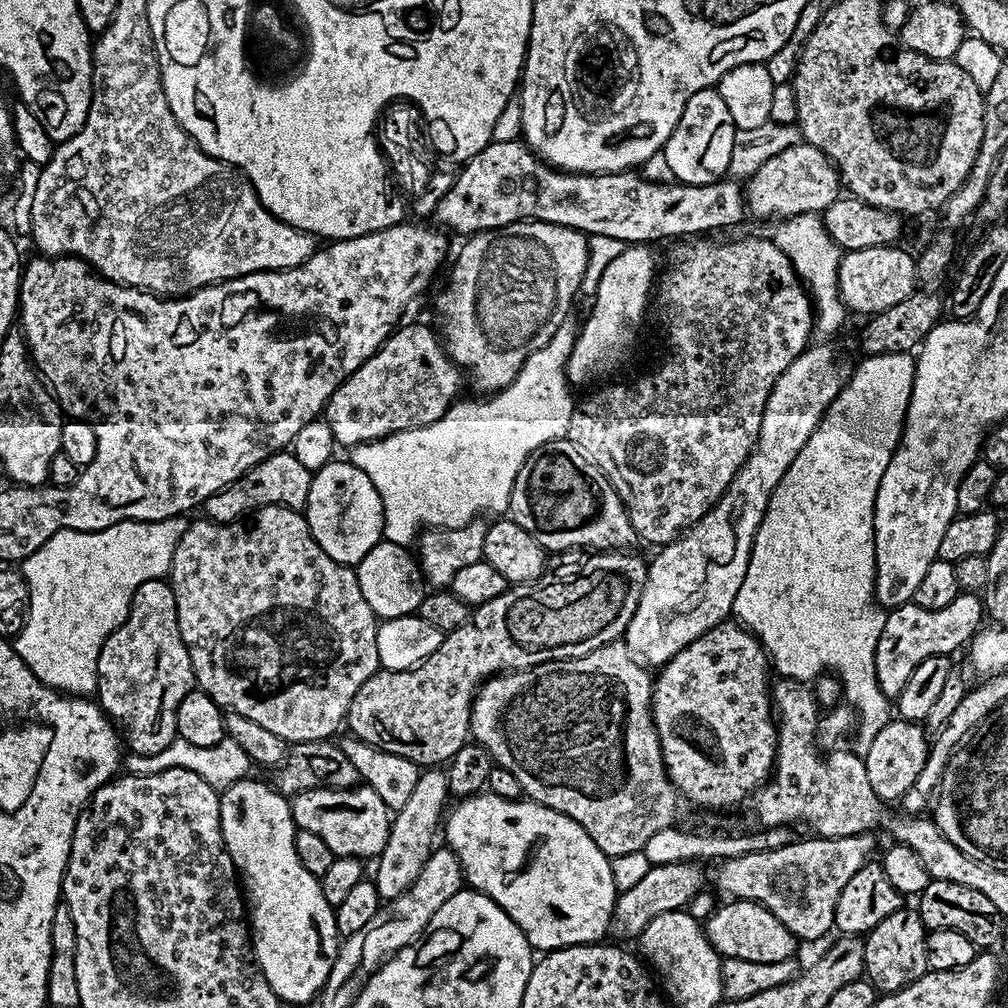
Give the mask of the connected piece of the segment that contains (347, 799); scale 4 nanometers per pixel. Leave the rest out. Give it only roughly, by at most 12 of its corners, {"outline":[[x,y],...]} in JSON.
{"outline":[[367,786],[291,797],[297,829],[338,856],[379,857],[390,809]]}

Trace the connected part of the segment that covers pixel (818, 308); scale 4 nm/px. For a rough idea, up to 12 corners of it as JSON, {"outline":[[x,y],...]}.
{"outline":[[788,218],[774,239],[814,301],[814,328],[846,309],[842,250],[823,219]]}

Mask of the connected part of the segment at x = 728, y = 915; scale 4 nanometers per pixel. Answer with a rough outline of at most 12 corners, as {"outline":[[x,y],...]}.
{"outline":[[729,899],[706,920],[721,957],[782,962],[798,941],[761,904]]}

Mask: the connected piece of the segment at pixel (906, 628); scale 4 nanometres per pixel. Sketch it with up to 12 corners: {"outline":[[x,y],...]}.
{"outline":[[983,599],[911,602],[885,615],[874,658],[882,694],[900,696],[926,658],[980,631]]}

